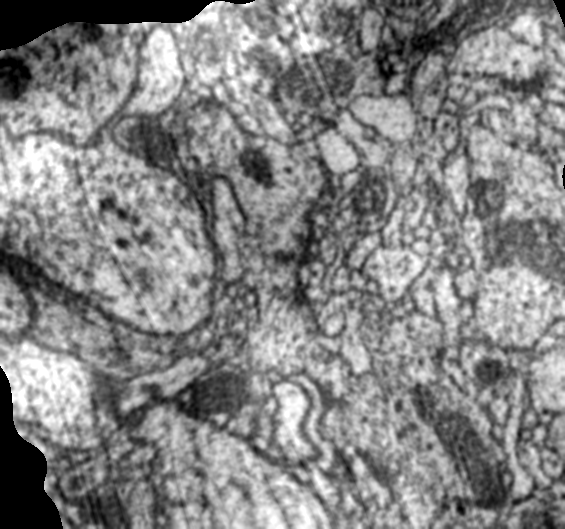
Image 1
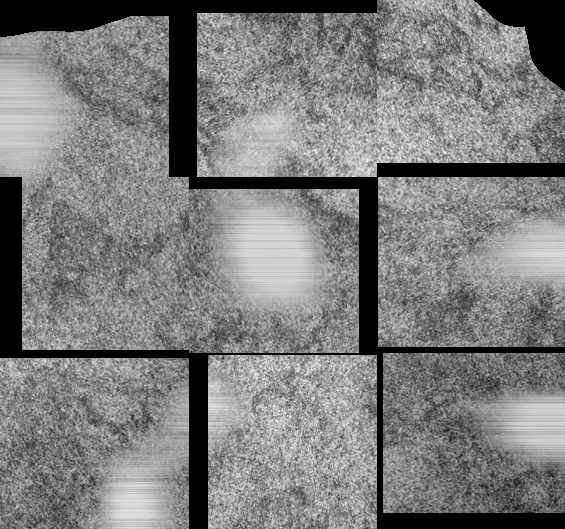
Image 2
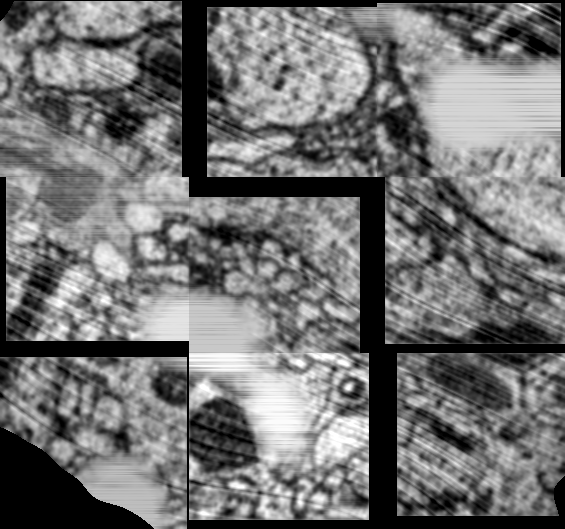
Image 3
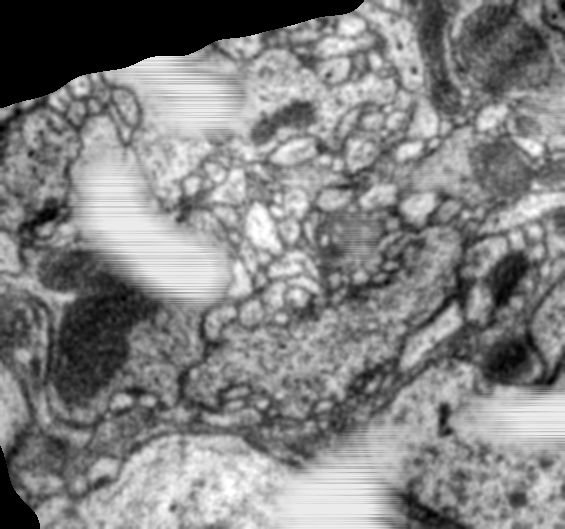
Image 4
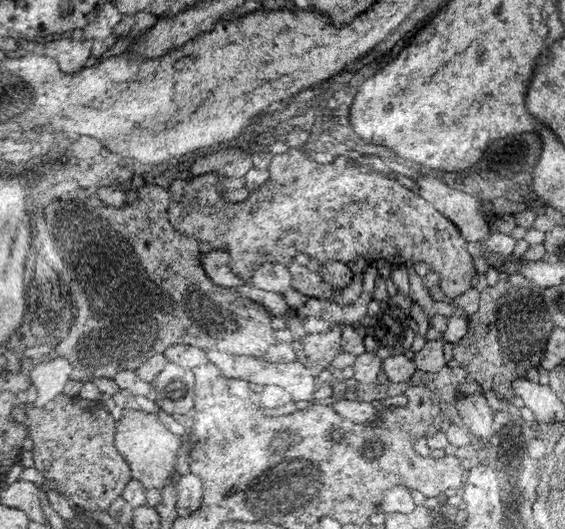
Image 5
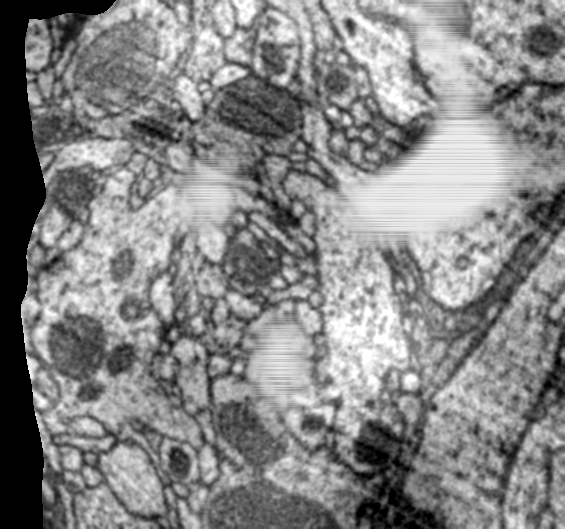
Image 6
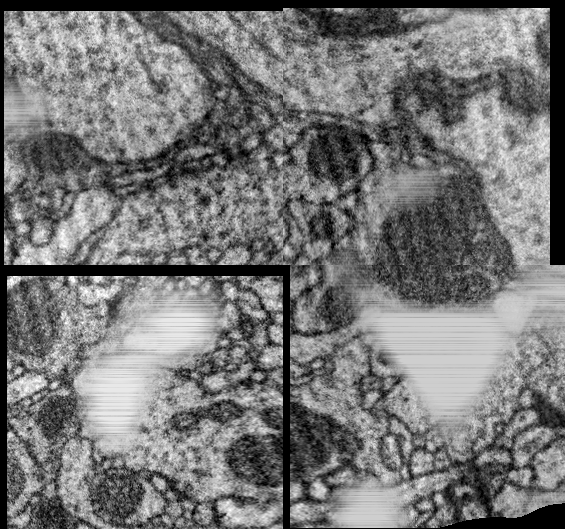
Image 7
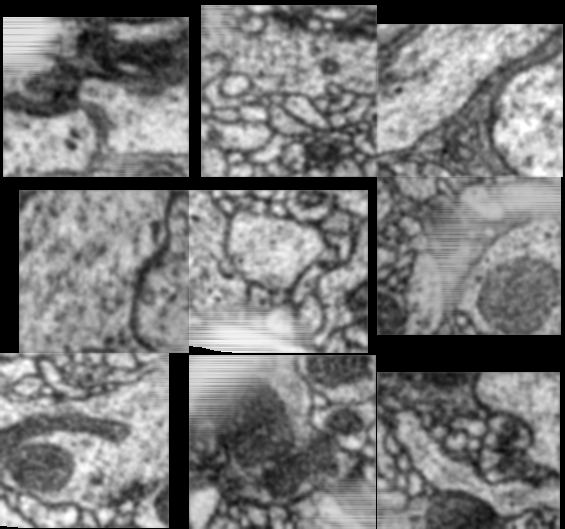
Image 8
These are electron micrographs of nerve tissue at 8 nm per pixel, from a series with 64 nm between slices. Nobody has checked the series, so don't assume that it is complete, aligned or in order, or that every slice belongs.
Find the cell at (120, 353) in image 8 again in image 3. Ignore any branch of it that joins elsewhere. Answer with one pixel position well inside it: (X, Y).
(182, 273)

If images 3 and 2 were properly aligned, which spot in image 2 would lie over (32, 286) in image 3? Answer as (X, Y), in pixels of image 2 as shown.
(56, 528)

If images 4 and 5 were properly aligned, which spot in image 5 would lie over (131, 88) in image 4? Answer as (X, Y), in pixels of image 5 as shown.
(201, 513)

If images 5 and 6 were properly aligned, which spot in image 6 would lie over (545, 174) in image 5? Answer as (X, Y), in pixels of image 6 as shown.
(404, 108)

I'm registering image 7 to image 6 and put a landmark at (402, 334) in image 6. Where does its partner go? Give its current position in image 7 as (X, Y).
(243, 154)

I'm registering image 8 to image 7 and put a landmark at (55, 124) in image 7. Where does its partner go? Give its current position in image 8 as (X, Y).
(99, 341)

